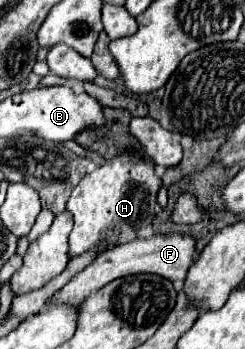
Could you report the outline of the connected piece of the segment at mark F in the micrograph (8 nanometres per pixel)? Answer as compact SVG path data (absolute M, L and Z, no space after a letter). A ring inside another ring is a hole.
M155 234L151 238L137 238L137 240L127 242L123 246L113 246L113 248L101 252L97 256L95 264L89 264L83 272L79 272L79 276L75 276L69 284L63 286L63 290L59 290L50 299L52 302L79 304L83 298L89 296L89 292L95 292L95 290L103 288L105 284L113 282L115 278L133 276L133 274L141 274L141 272L159 274L159 276L163 276L171 282L185 280L187 270L191 268L191 264L199 256L197 250L195 250L195 244L197 244L197 240L189 234Z

